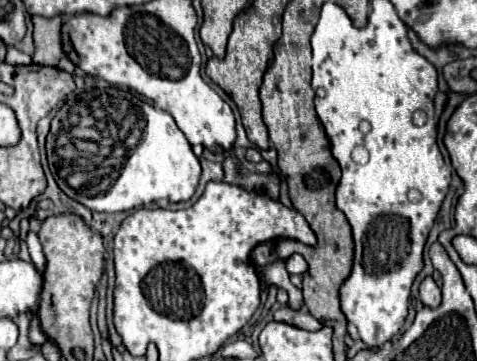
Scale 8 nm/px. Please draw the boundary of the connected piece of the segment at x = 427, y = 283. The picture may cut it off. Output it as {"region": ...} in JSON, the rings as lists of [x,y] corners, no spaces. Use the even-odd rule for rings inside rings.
{"region":[[[425,277],[421,281],[421,301],[427,307],[439,307],[439,303],[441,303],[441,289],[435,285],[433,277]]]}

